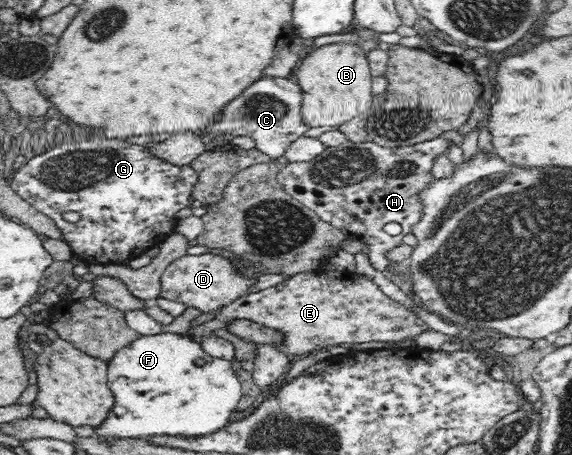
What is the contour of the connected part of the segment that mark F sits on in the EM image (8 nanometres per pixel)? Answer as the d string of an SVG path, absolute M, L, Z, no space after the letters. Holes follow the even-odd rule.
M187 334L141 335L117 351L114 359L108 362L108 385L116 403L112 416L104 427L98 427L96 435L132 438L146 434L199 436L216 431L230 419L230 413L237 409L243 395L237 368L236 363L207 354L202 343L197 343ZM198 359L204 359L205 364L198 365Z

